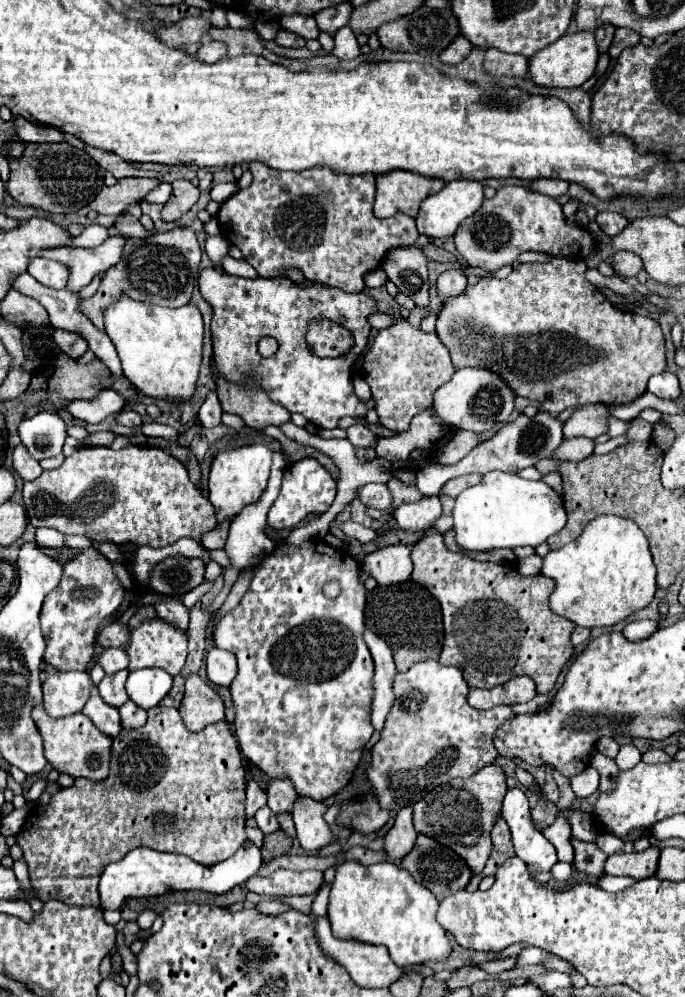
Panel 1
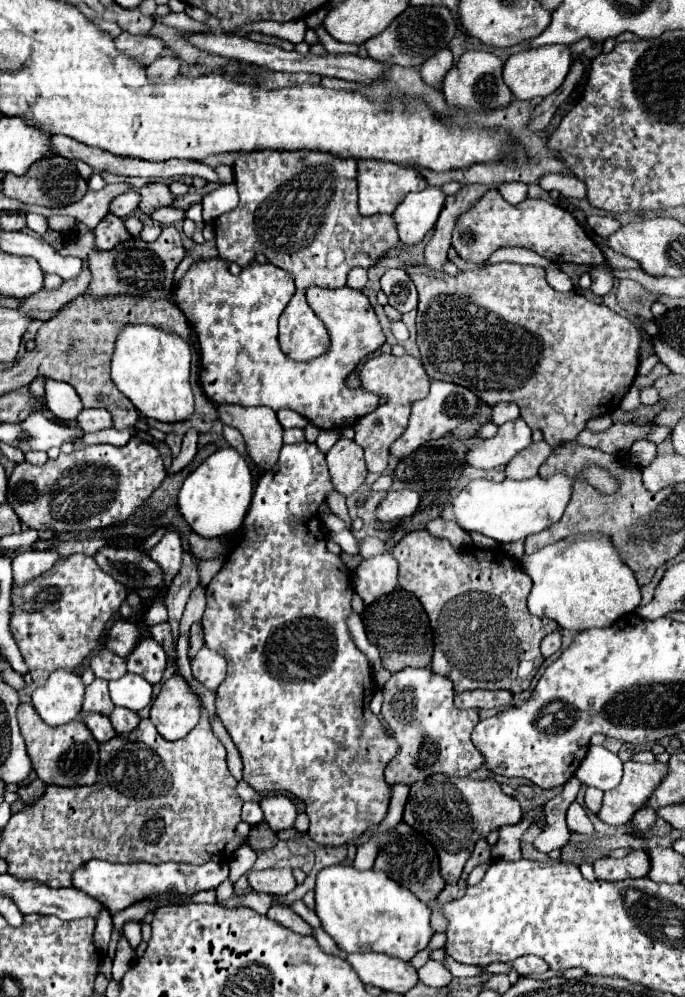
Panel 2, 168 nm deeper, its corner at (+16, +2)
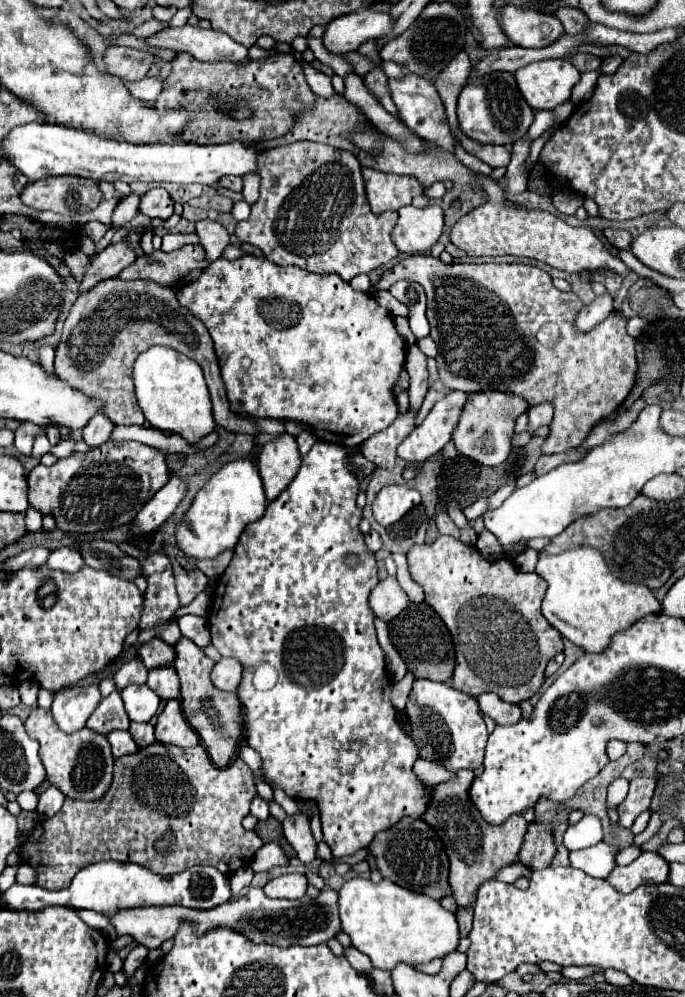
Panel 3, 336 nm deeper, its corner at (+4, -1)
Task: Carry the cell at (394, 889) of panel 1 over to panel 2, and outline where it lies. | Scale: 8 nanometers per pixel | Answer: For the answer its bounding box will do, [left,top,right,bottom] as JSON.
[316,866,434,960]

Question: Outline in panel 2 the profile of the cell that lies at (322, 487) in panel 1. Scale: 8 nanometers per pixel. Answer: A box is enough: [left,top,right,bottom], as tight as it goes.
[202,442,398,846]

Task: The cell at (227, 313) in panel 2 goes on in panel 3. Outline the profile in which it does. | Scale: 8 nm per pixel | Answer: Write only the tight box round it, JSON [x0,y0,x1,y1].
[178,255,406,447]

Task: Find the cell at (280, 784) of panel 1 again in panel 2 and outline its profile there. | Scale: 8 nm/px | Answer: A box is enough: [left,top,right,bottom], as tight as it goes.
[260,796,298,832]

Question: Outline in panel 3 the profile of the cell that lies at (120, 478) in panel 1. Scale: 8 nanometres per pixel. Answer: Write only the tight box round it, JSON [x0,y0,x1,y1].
[28,441,170,533]

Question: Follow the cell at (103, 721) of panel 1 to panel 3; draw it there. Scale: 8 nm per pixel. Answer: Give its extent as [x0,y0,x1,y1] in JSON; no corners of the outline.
[106,731,138,757]

